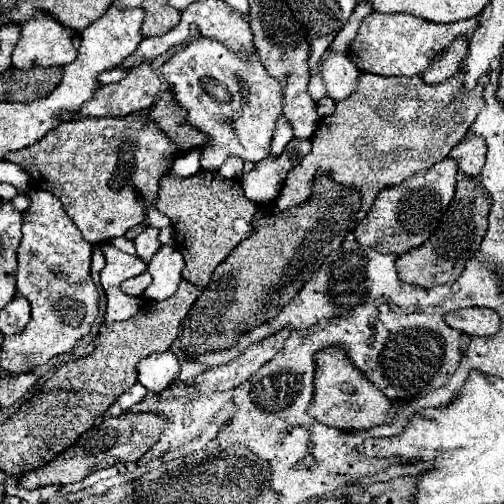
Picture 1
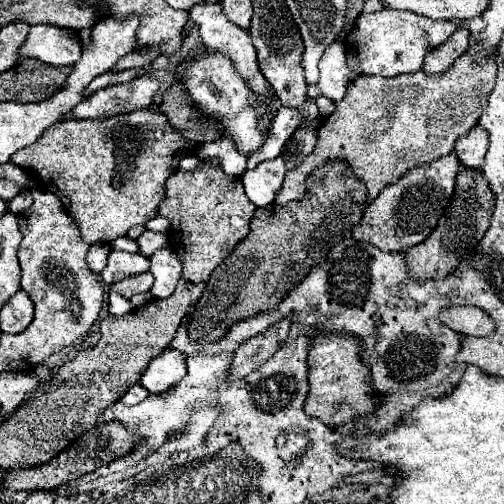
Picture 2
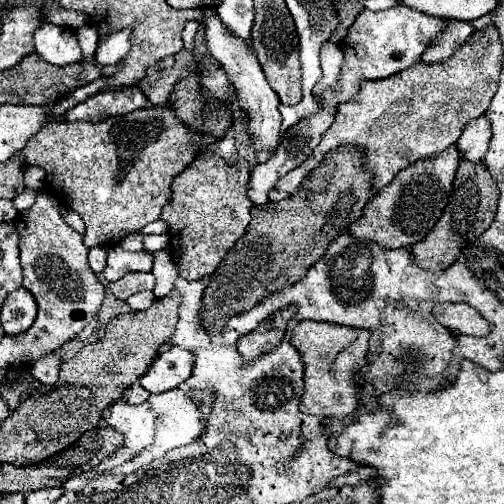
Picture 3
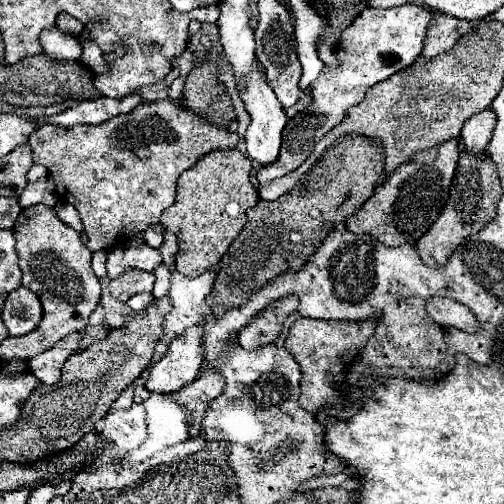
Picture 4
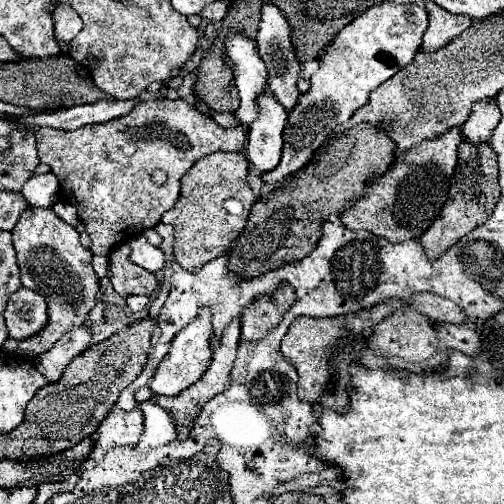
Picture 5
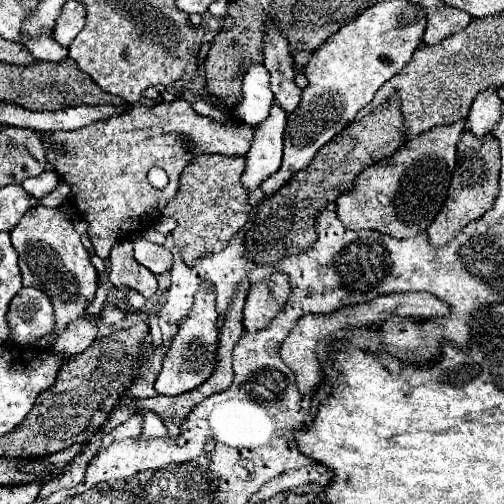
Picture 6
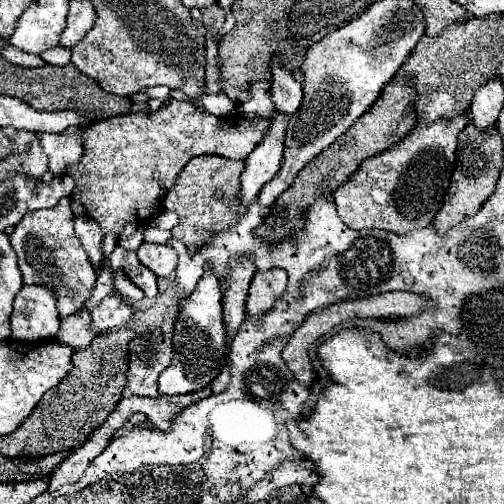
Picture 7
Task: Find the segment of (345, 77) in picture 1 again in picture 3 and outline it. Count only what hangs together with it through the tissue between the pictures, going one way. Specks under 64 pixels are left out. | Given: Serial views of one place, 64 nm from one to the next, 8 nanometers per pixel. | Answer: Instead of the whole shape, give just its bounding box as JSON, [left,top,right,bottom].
[314,42,342,94]

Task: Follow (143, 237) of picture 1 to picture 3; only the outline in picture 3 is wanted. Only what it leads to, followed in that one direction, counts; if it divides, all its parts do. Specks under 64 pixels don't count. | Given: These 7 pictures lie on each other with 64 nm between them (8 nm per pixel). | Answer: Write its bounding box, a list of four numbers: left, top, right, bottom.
[144,234,170,252]

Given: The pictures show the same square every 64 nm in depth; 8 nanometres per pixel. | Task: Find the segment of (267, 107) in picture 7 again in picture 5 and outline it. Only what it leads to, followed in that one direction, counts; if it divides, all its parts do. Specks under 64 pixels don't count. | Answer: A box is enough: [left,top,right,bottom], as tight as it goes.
[226,34,268,125]

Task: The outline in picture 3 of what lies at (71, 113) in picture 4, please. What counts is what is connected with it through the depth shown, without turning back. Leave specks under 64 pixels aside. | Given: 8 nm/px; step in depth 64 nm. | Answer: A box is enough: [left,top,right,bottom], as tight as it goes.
[64,86,140,122]

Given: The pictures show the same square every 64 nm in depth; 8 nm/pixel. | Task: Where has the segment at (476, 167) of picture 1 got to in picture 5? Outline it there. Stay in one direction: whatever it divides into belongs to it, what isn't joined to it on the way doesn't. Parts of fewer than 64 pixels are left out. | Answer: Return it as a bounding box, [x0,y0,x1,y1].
[462,98,500,144]

